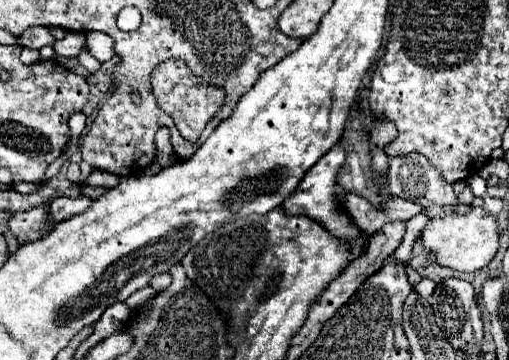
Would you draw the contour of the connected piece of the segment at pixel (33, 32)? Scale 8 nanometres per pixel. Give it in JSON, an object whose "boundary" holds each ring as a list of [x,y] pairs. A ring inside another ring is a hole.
{"boundary":[[[30,27],[28,31],[24,31],[24,35],[20,37],[20,45],[22,47],[34,47],[34,49],[42,49],[46,45],[54,45],[54,37],[48,33],[46,27]]]}

